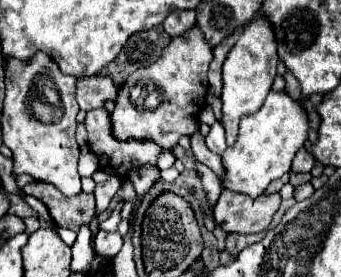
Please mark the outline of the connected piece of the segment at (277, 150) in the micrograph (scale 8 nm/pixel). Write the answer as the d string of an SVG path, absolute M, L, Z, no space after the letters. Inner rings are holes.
M270 91L260 111L242 117L236 145L222 153L222 163L228 173L224 175L224 187L250 197L262 195L270 181L280 179L286 171L290 171L296 151L308 141L308 123L308 113L302 101L292 99L286 91Z

